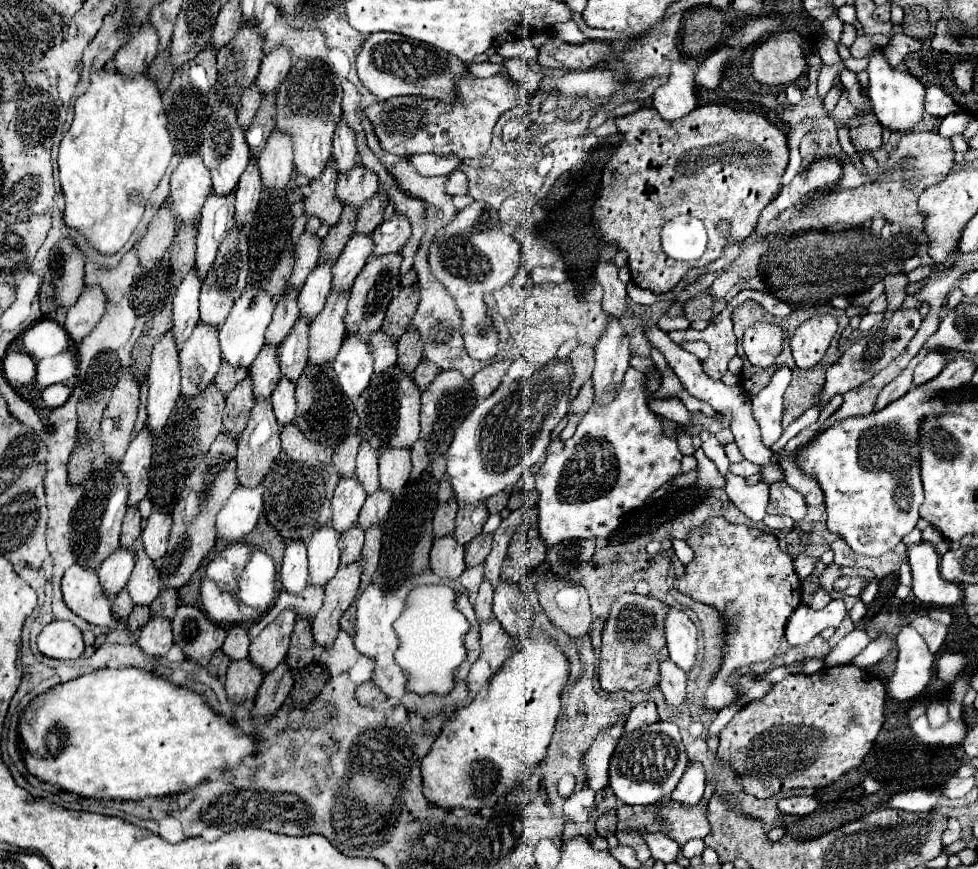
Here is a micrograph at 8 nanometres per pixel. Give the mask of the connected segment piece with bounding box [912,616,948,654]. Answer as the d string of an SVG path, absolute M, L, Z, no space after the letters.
M918 616L918 618L912 622L912 628L916 628L918 634L926 640L926 644L928 644L928 648L930 648L932 654L936 654L936 652L940 650L942 642L944 642L944 638L946 638L946 632L948 632L948 628L946 628L944 624L934 622L934 620L928 618L928 616Z

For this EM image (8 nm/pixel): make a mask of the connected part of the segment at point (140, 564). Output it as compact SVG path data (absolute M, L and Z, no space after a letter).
M138 554L136 566L132 570L132 576L130 576L126 588L128 588L134 604L150 606L152 600L158 596L158 592L162 588L160 574L156 572L154 562L146 554Z

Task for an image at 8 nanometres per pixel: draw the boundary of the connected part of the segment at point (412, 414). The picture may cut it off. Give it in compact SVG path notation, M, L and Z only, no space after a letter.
M394 364L388 372L372 376L368 388L360 394L356 402L356 412L360 416L358 432L362 438L368 438L376 450L400 446L412 448L420 436L420 388L408 372L400 372L400 366Z

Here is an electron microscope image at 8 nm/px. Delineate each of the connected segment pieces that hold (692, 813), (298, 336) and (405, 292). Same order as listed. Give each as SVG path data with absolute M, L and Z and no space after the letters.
M668 798L652 806L644 806L632 818L618 822L616 832L662 832L674 842L678 842L678 846L684 846L692 838L708 836L710 824L706 818L706 804L708 802L704 798L694 806L676 804L672 798Z
M298 320L278 350L280 372L282 376L292 378L294 382L298 380L298 376L302 374L302 368L308 362L308 328L310 324L304 324L304 320Z
M414 282L410 288L402 288L400 294L390 302L384 324L382 324L382 328L388 336L392 336L394 340L398 340L402 336L402 332L408 328L408 324L416 312L418 298L420 298L420 292L418 292L418 284Z

